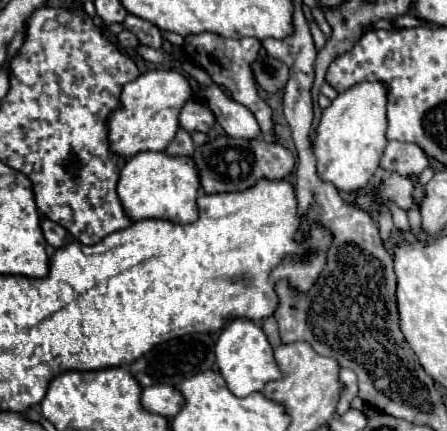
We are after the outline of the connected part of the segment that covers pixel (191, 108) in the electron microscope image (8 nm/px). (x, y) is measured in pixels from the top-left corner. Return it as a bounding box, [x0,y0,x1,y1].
[178,99,214,133]

